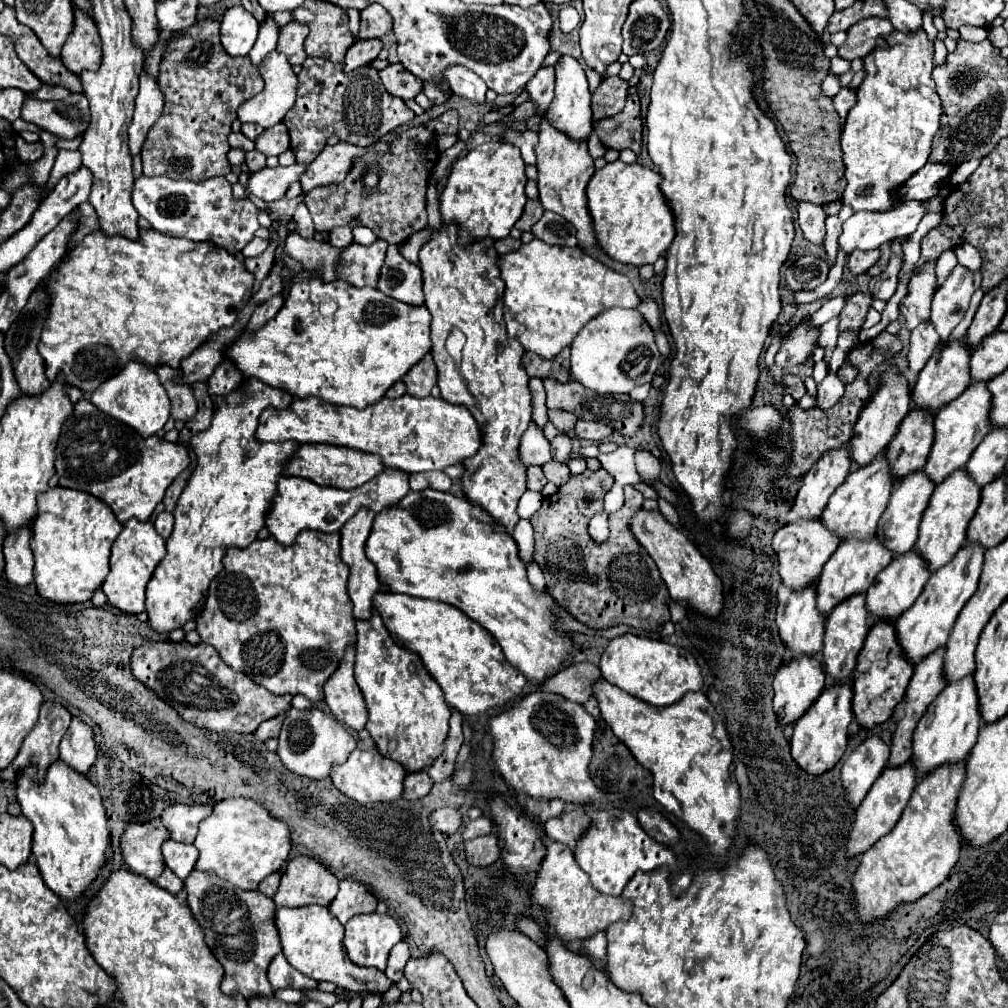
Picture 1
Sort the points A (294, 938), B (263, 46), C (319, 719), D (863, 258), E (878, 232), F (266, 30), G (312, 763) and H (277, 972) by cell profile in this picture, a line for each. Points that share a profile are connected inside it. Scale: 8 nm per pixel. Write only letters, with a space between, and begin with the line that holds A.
A
B F
C G
D
E
H

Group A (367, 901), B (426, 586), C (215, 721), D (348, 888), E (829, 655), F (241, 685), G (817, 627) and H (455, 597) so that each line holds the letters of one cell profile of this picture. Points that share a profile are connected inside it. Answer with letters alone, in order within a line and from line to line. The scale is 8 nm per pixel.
A D
B H
C F
E
G

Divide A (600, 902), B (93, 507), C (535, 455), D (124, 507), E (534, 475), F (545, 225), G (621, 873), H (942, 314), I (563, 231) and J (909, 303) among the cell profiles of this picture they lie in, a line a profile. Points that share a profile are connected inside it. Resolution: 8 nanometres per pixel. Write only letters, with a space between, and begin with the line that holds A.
A
B
C
D
E
F I
G
H
J

